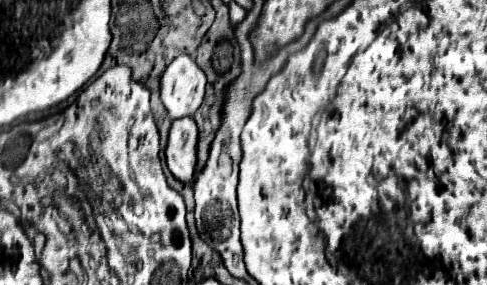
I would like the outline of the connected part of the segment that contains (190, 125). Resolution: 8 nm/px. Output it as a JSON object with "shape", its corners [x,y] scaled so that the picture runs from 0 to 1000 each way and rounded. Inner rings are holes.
{"shape":[[[392,411],[355,425],[343,495],[343,586],[376,642],[396,642],[396,586],[405,565],[405,439]]]}

